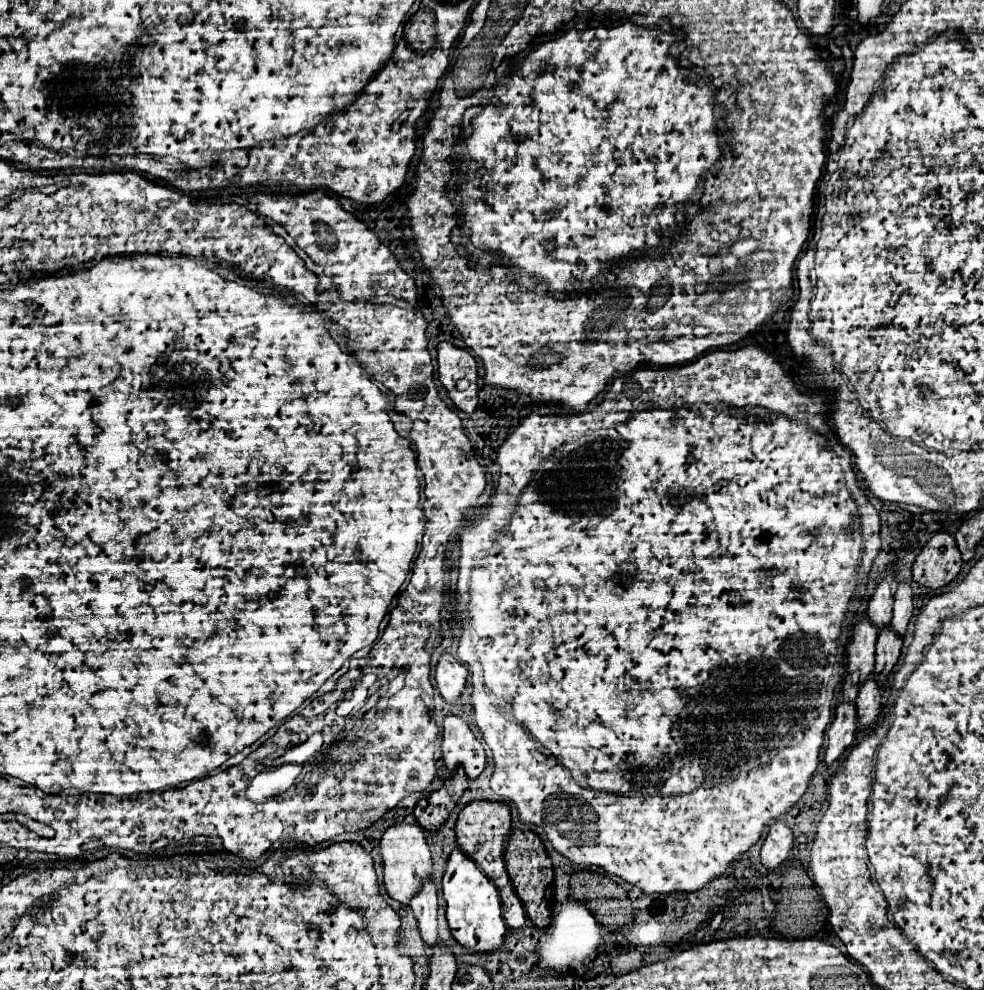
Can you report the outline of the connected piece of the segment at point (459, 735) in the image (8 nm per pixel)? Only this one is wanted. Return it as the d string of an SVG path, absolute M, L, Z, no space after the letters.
M450 713L450 715L444 717L442 737L444 737L444 741L442 741L442 759L444 759L444 763L446 763L446 767L448 767L450 771L452 771L456 765L462 765L468 777L478 777L478 775L484 771L484 767L486 767L484 747L482 747L482 743L474 737L474 733L470 731L468 723L466 723L460 715L452 715L452 713Z

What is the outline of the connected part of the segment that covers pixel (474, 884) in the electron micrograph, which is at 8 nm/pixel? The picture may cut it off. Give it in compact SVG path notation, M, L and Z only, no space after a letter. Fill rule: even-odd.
M456 847L446 863L446 871L442 877L442 891L446 899L446 917L452 929L452 935L458 943L462 943L470 953L494 951L502 945L502 937L506 933L506 923L502 919L502 901L496 885L478 869L470 857Z

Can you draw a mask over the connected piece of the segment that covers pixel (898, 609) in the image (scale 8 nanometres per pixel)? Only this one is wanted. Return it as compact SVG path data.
M900 581L898 583L898 591L894 595L894 611L892 611L892 629L904 637L906 633L906 627L908 627L908 621L912 617L912 611L914 611L914 593L912 593L912 587L908 581Z

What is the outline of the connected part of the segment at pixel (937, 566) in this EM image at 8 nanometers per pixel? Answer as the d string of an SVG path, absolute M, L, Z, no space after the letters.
M940 531L922 547L914 561L912 575L920 585L938 589L950 583L960 573L960 567L962 557L954 535Z

